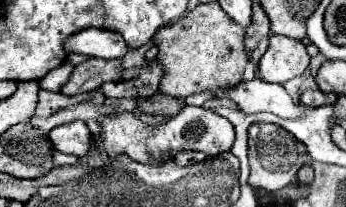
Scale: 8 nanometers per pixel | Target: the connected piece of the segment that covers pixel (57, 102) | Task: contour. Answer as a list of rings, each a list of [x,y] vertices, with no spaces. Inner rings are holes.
[[[45,89],[39,91],[39,103],[37,103],[37,111],[35,115],[51,115],[67,105],[73,105],[73,103],[79,103],[79,101],[87,101],[91,99],[93,93],[81,93],[81,95],[75,95],[75,97],[67,97],[63,93],[49,93]]]

